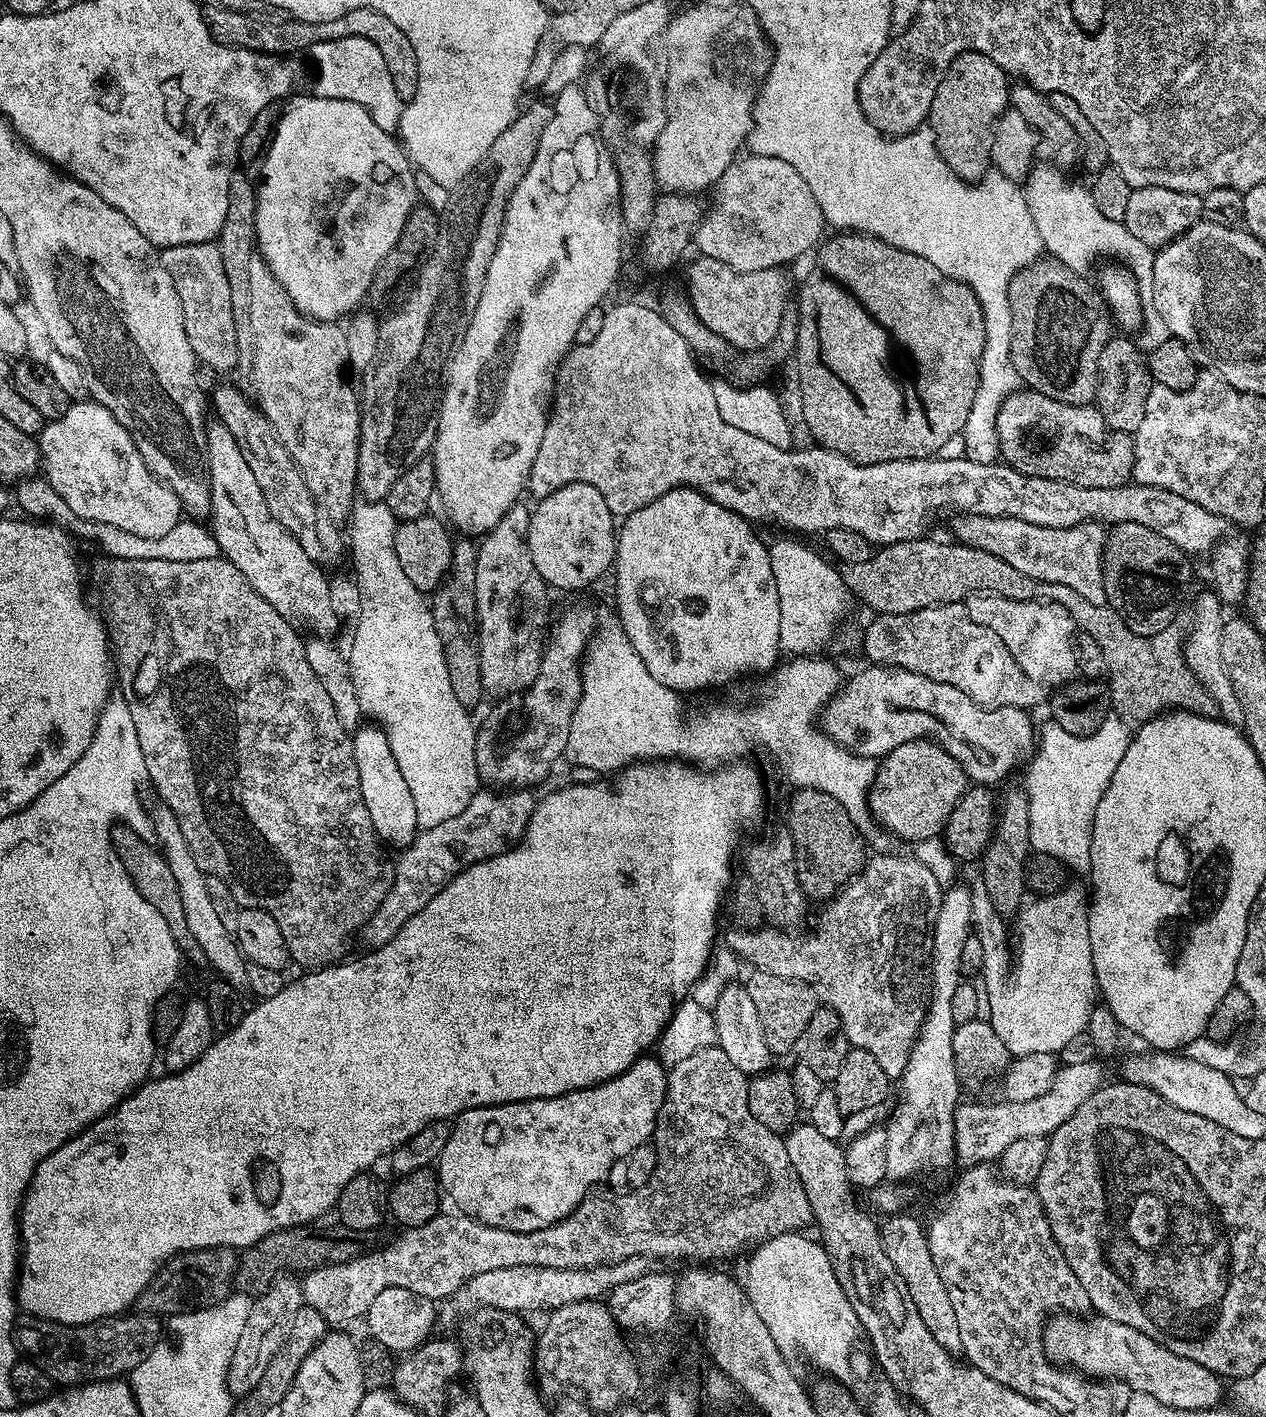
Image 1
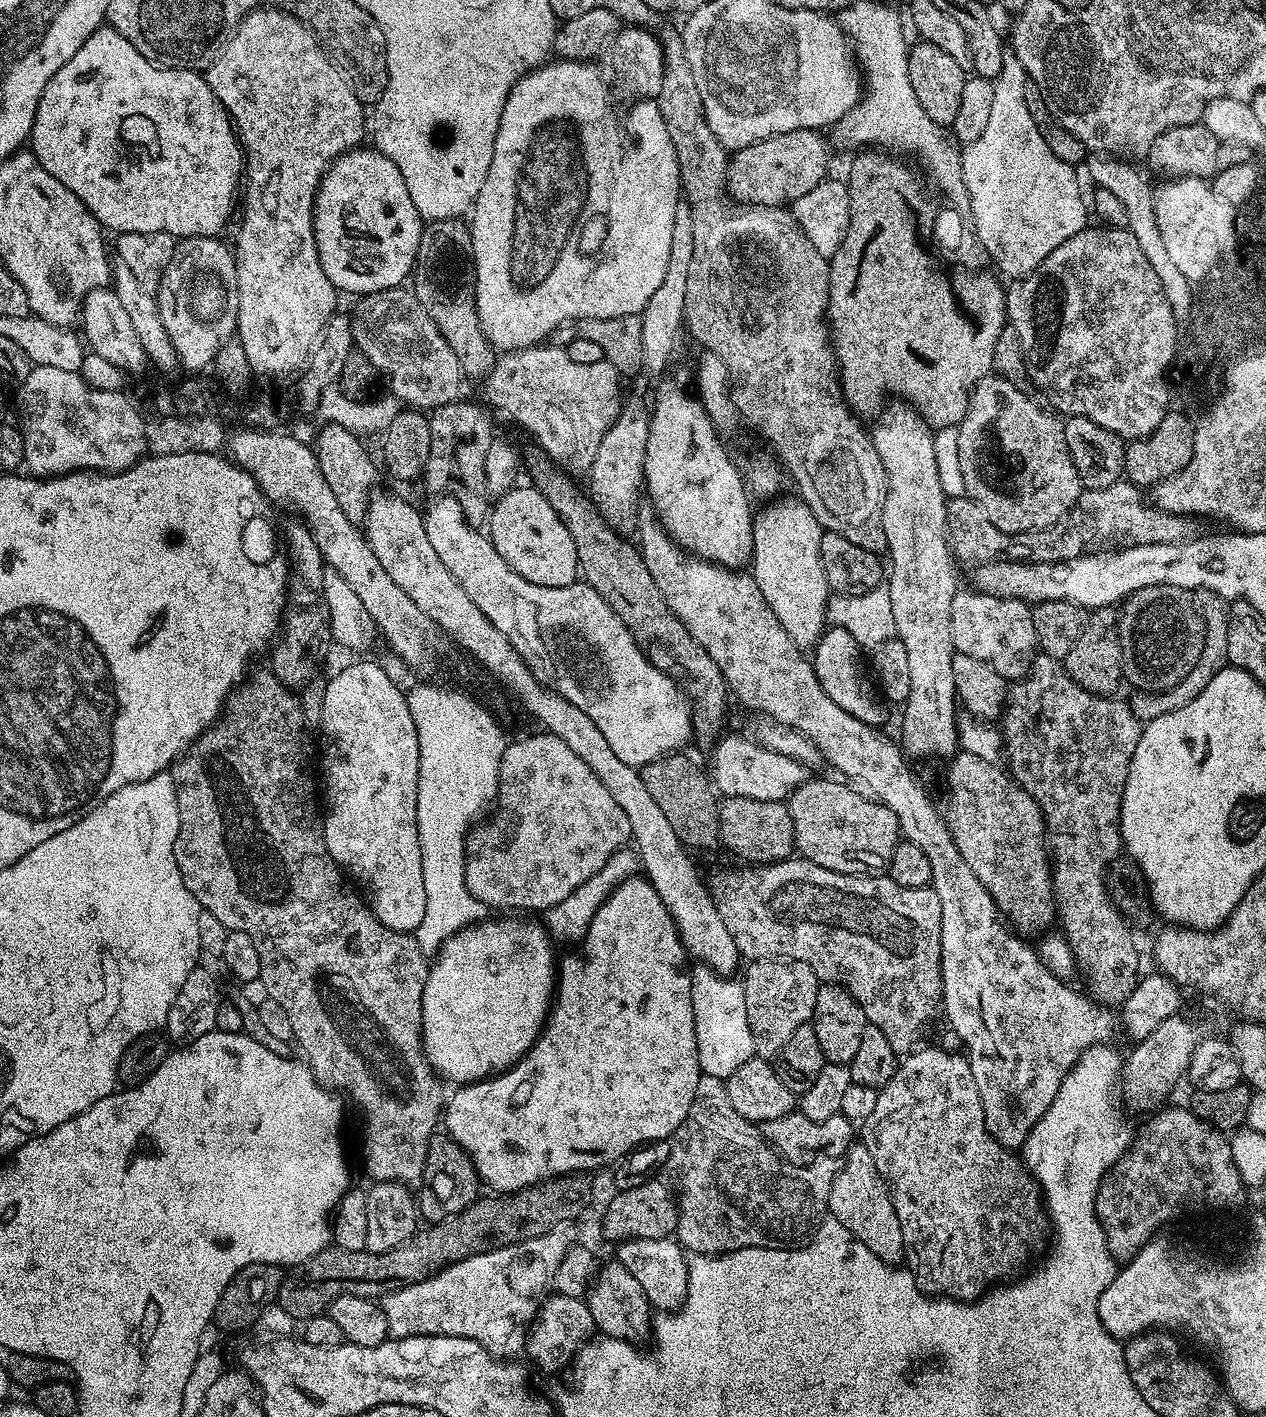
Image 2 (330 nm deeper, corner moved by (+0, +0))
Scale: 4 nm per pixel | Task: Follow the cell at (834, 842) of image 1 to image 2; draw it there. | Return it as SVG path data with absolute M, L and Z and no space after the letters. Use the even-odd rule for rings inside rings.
M726 796L719 801L718 834L720 844L728 847L740 860L756 866L774 864L793 855L794 828L787 803L779 800L751 800Z

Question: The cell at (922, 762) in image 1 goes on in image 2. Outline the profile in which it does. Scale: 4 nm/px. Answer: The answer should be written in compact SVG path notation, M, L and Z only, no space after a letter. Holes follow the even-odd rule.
M808 778L789 794L786 803L794 828L795 851L810 863L835 872L845 871L846 866L856 866L852 864L876 864L879 860L880 863L887 862L894 846L902 839L898 818L894 818L894 814L886 806L869 798L863 791L847 782L836 780Z

